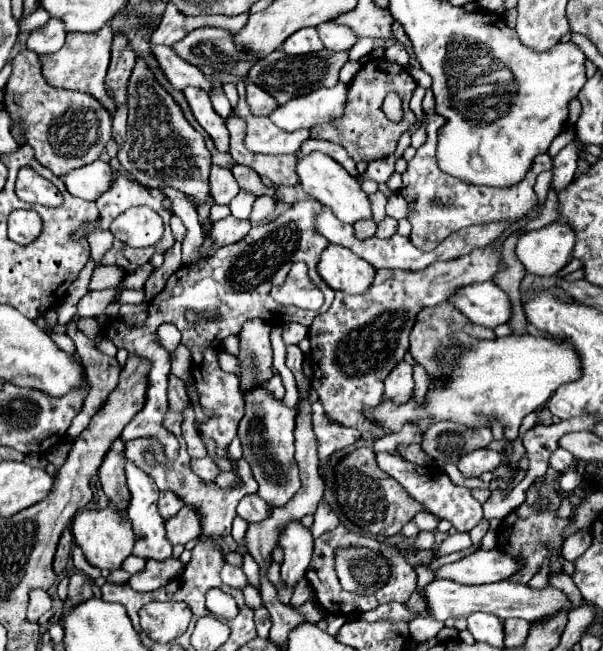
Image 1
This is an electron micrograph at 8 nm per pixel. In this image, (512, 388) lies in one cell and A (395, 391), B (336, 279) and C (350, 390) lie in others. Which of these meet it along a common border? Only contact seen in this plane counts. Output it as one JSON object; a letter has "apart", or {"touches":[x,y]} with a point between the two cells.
{"A":{"touches":[395,403]},"B":"apart","C":{"touches":[371,415]}}

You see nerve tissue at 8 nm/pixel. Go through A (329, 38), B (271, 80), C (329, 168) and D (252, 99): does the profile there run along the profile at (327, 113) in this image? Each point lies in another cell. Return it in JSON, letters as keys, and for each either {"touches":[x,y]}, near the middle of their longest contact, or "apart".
{"A":"apart","B":{"touches":[310,92]},"C":"apart","D":{"touches":[272,111]}}

